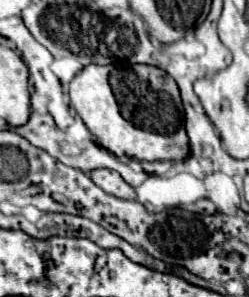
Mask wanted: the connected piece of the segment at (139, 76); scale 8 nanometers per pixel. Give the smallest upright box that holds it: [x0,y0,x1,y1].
[70,63,190,161]

